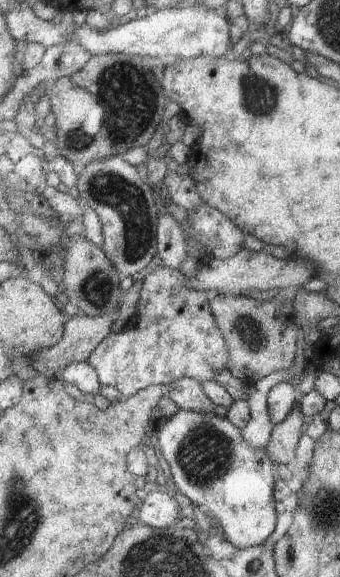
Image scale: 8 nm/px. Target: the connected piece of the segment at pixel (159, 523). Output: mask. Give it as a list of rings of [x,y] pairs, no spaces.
[[[169,491],[148,493],[139,507],[139,522],[155,529],[172,527],[181,517],[180,506]]]

